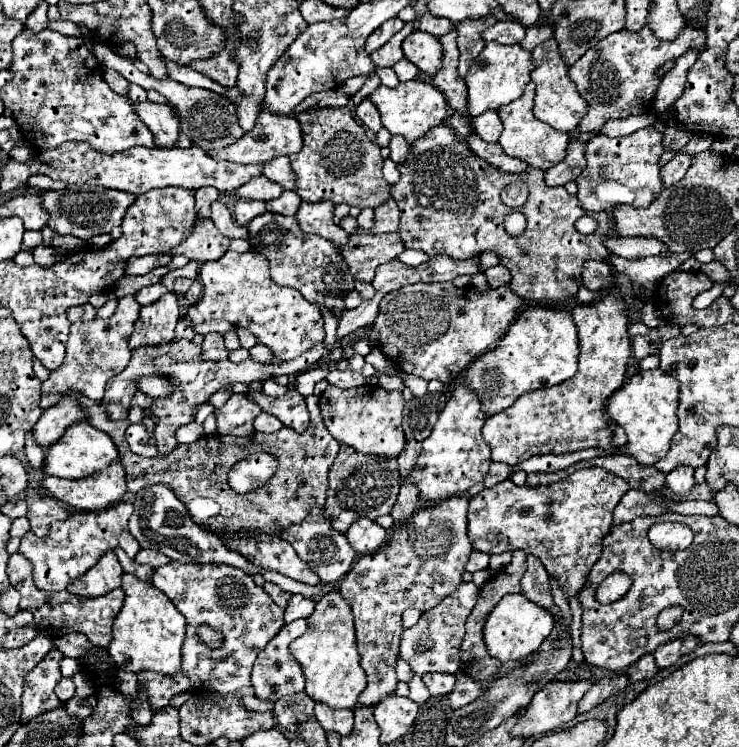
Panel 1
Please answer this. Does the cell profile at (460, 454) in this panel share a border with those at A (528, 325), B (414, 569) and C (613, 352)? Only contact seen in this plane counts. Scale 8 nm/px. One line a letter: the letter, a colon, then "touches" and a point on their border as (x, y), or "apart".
A: touches (477, 395)
B: touches (442, 500)
C: touches (485, 440)

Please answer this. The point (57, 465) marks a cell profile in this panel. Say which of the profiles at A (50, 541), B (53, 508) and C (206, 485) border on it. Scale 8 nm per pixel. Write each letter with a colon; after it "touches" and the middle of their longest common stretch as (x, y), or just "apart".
A: apart
B: apart
C: touches (108, 436)

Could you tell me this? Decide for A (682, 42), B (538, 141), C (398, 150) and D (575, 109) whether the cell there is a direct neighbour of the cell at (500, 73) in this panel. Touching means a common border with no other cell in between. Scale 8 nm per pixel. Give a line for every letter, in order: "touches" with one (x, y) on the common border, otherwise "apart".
A: apart
B: touches (515, 98)
C: apart
D: touches (531, 65)

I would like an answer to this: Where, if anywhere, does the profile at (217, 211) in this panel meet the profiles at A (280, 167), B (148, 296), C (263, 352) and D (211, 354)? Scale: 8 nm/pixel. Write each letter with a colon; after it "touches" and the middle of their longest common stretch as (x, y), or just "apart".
A: apart
B: apart
C: apart
D: apart

